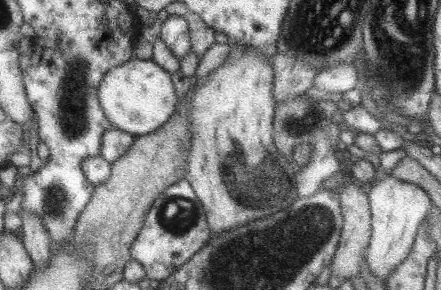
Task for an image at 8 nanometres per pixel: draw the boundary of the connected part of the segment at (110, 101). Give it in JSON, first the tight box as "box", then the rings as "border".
{"box":[97,58,177,135],"border":[[[131,58],[107,70],[102,76],[97,87],[97,100],[102,108],[105,118],[111,123],[112,127],[132,135],[146,135],[157,130],[174,111],[177,95],[173,92],[170,74],[151,59]]]}

